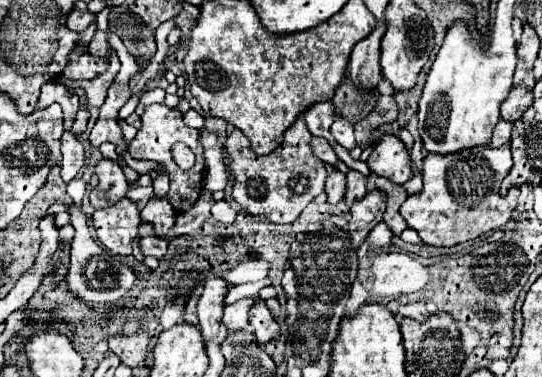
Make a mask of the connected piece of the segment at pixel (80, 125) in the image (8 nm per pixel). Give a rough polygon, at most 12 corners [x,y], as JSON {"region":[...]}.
{"region":[[87,109],[77,113],[71,133],[81,135],[87,131]]}

